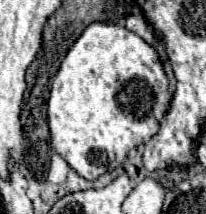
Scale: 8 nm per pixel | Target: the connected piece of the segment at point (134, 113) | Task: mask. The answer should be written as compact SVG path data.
M99 21L91 23L65 55L51 83L47 119L53 149L87 181L95 181L105 171L113 171L125 161L133 147L145 143L157 133L159 121L165 115L167 103L171 99L167 85L169 81L165 77L159 55L149 43L145 43L127 27Z

